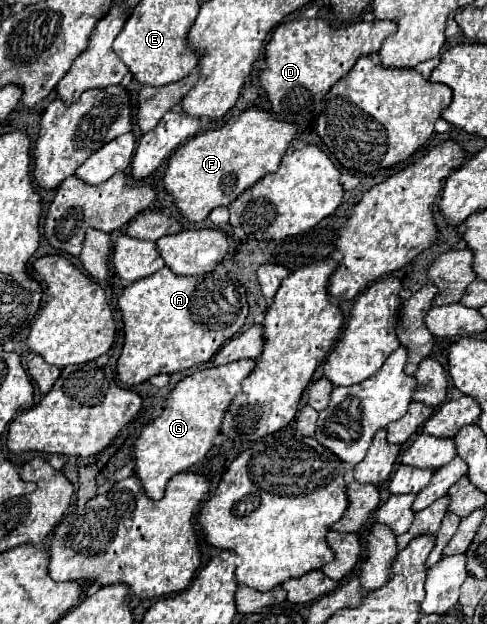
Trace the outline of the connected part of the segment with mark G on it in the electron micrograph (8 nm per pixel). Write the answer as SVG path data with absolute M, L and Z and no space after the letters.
M238 360L224 366L212 366L192 372L172 388L172 404L168 402L164 412L156 420L146 424L132 452L134 476L140 480L148 498L162 498L168 480L174 474L186 472L190 466L194 466L206 456L206 452L212 448L214 436L218 434L228 404L234 400L240 390L240 382L250 374L252 368L252 360Z

